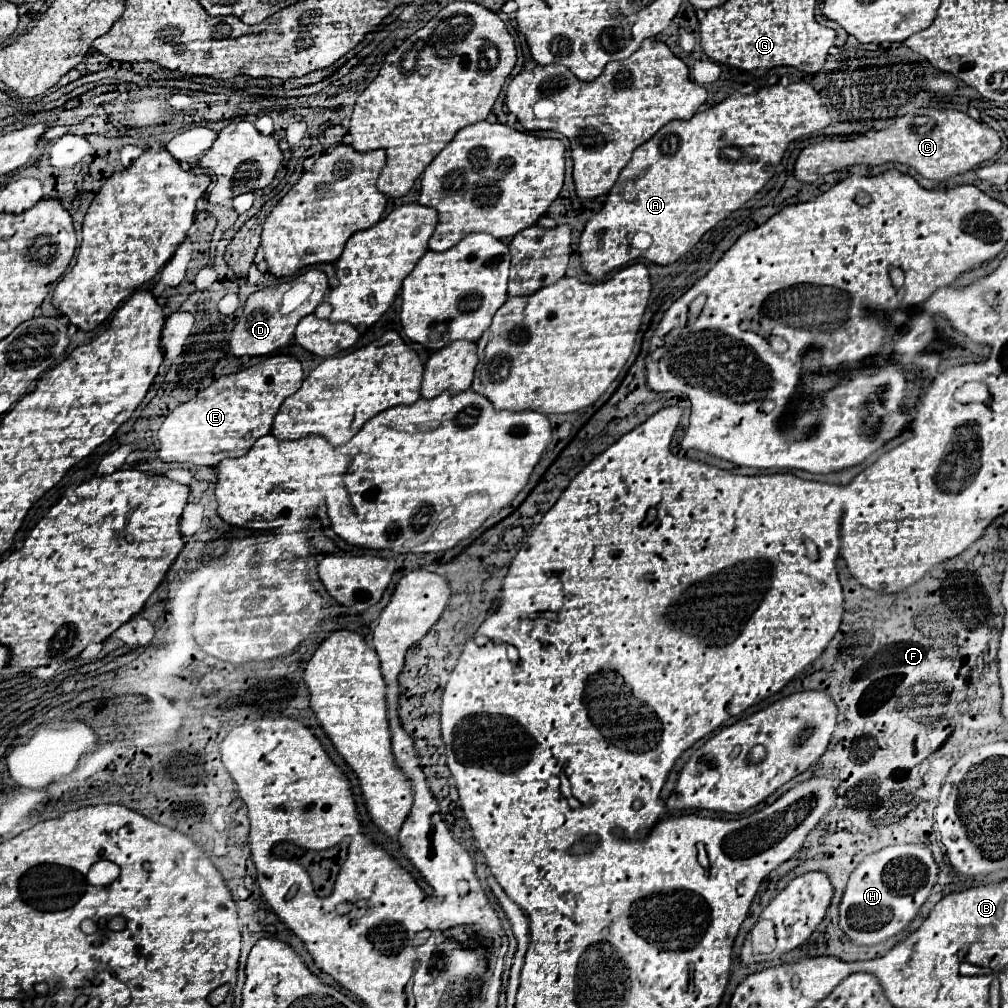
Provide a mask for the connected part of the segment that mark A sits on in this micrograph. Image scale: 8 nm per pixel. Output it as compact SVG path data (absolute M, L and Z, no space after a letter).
M804 81L788 87L762 87L750 95L732 93L722 103L696 113L688 121L672 121L664 125L652 139L634 151L630 163L622 169L616 185L610 189L604 207L586 223L578 243L582 269L594 279L602 279L606 273L624 267L638 257L656 265L670 265L678 261L700 241L704 233L740 209L768 183L776 165L782 161L784 151L794 139L822 131L828 125L830 115L822 105L820 95Z

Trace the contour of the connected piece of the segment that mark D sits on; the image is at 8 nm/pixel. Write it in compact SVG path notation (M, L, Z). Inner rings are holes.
M310 269L308 273L304 273L302 277L298 277L298 281L306 281L314 287L312 295L308 301L304 301L296 311L292 311L290 315L280 315L280 303L282 303L282 295L288 291L290 283L280 283L276 287L266 287L266 289L260 289L256 293L252 293L246 301L246 307L242 311L242 317L238 319L236 327L232 329L232 339L230 339L230 349L236 357L242 357L242 355L250 355L250 357L264 357L264 355L270 355L272 351L288 345L294 337L294 329L298 325L298 321L304 317L304 315L310 315L314 313L314 309L324 301L324 297L328 295L330 287L328 287L328 279L322 271L318 269Z

